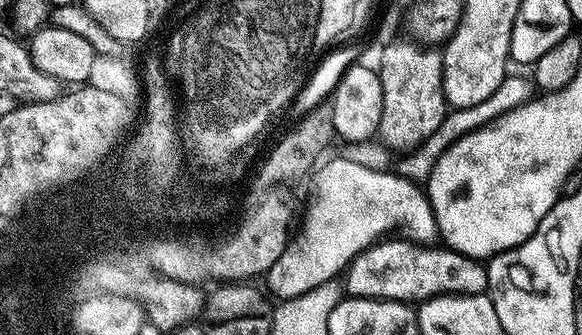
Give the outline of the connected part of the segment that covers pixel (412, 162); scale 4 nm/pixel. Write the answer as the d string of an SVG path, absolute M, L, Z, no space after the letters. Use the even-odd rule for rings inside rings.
M512 73L507 74L502 83L498 85L498 89L487 99L474 104L472 107L449 110L445 114L442 123L438 125L438 129L434 131L433 135L430 135L429 139L424 140L416 149L411 150L397 160L399 163L397 167L394 167L395 172L399 176L407 178L409 181L420 183L427 180L434 163L453 142L481 126L488 124L495 118L500 117L506 110L512 110L514 107L531 100L534 87L531 80L527 76L524 77L512 75Z

